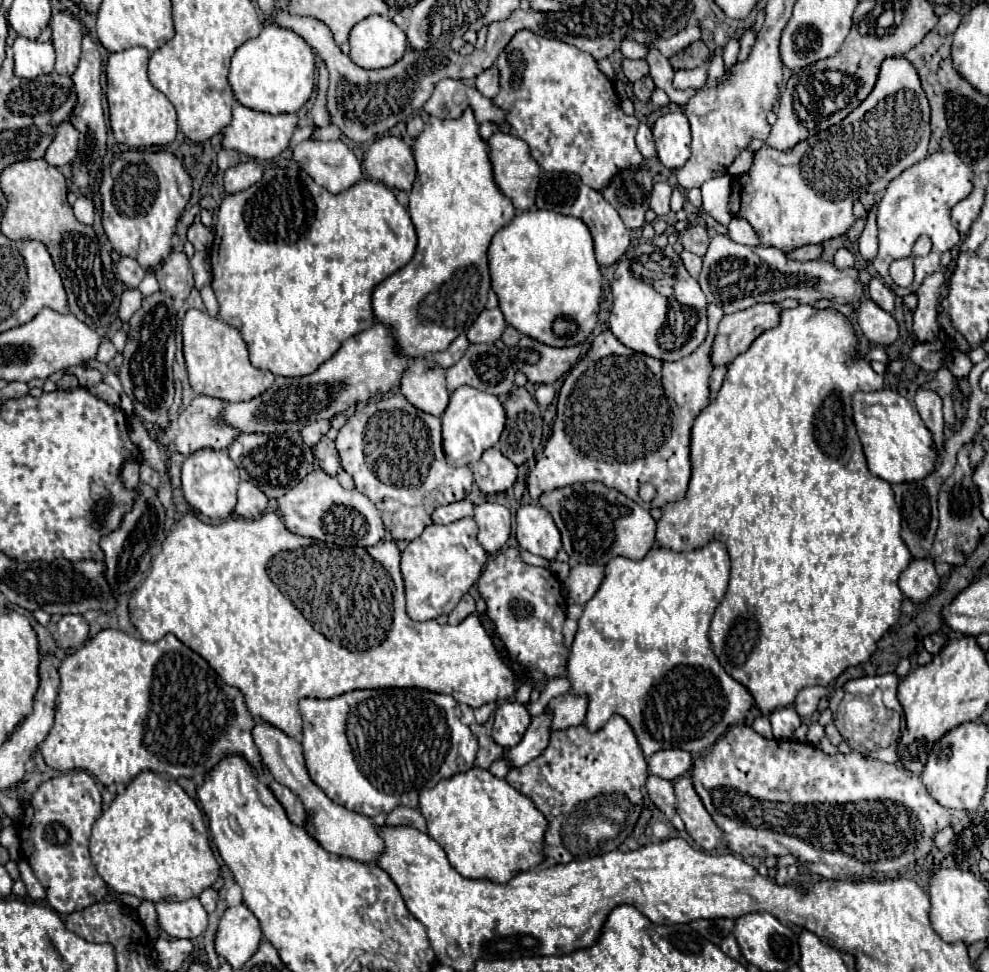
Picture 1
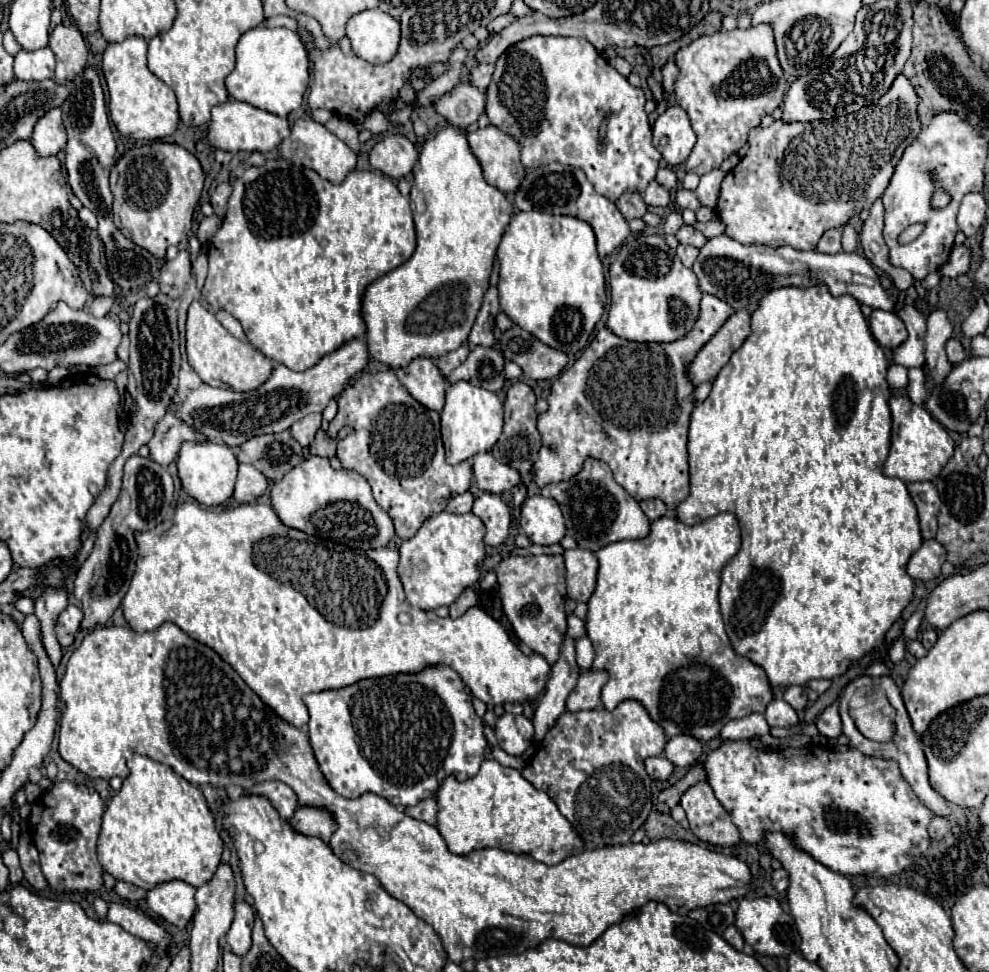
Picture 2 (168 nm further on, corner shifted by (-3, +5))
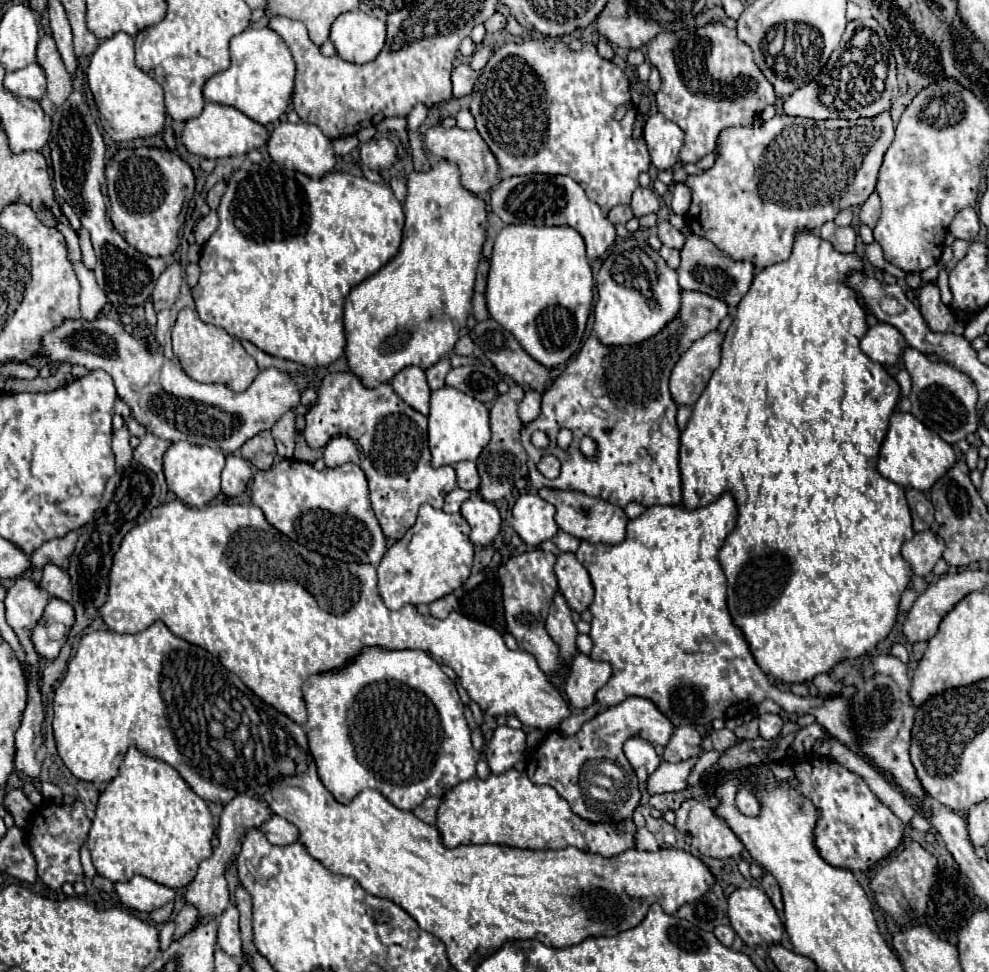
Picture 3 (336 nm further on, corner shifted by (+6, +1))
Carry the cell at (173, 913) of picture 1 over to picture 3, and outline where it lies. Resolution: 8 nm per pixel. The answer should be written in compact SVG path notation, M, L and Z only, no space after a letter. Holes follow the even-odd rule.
M133 876L129 882L115 884L121 902L139 912L153 912L175 900L175 890L157 884L143 876Z

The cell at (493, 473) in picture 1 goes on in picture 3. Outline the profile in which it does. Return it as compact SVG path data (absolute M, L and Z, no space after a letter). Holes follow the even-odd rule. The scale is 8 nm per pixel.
M459 462L455 464L455 472L457 472L457 484L463 490L477 490L481 484L481 478L477 474L477 464L475 462Z

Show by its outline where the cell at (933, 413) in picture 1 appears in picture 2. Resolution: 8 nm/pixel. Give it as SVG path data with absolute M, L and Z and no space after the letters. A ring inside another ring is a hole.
M936 308L928 314L928 330L926 330L926 362L932 368L932 382L942 382L946 374L952 370L952 364L946 358L944 344L954 332L954 322L946 314L946 310Z

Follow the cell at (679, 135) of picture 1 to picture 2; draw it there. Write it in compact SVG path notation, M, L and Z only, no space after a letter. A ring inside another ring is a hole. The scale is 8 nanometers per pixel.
M680 106L666 108L654 122L652 144L670 164L682 164L696 144L696 134L690 126L688 114Z

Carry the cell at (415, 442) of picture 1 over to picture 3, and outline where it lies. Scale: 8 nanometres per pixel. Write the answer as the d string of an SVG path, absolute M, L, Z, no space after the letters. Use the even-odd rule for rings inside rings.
M353 372L327 374L317 388L319 402L305 416L305 440L312 448L324 447L333 436L355 440L365 454L365 472L369 496L381 530L387 538L399 540L415 524L417 510L423 502L443 508L445 492L457 488L453 466L435 470L427 442L427 416L407 406L389 382L367 388Z

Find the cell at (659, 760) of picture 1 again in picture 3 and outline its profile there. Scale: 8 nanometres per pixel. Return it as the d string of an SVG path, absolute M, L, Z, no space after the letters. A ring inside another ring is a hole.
M681 726L673 732L669 744L665 746L663 758L667 762L681 762L701 752L701 736L691 726Z

